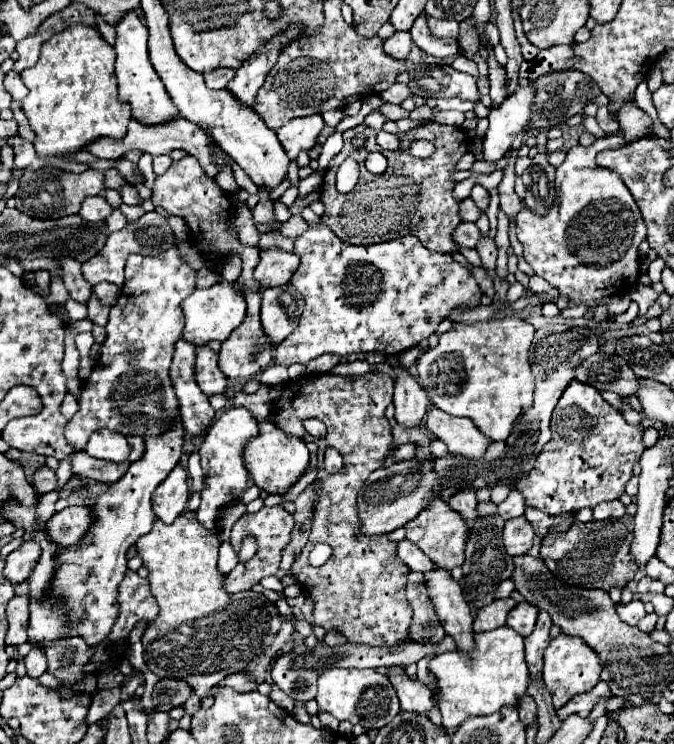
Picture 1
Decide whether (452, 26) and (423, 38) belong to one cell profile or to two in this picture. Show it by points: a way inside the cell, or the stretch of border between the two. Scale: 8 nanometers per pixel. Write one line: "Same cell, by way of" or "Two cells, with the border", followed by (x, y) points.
Two cells, with the border (427, 17), (428, 27), (436, 37), (439, 37), (440, 39), (452, 38), (458, 40)

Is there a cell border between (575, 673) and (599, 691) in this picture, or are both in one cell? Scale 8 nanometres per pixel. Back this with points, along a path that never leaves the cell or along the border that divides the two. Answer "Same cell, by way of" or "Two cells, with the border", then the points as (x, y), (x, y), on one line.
Two cells, with the border (557, 710), (561, 709), (576, 695), (593, 689), (600, 680)

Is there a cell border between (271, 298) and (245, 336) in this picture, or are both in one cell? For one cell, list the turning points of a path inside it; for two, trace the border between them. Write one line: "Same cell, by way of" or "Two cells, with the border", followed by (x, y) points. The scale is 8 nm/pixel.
Two cells, with the border (261, 292), (261, 312), (259, 318), (261, 318), (261, 326), (264, 333), (269, 337), (271, 348), (274, 349)

